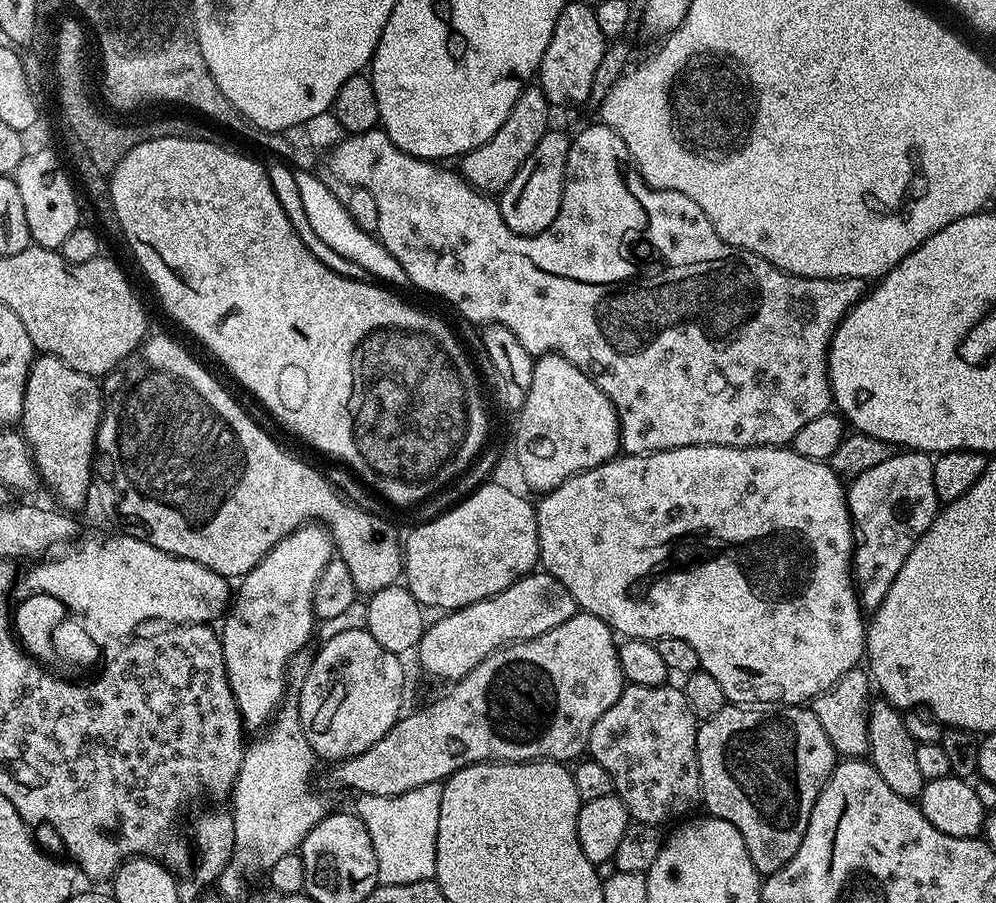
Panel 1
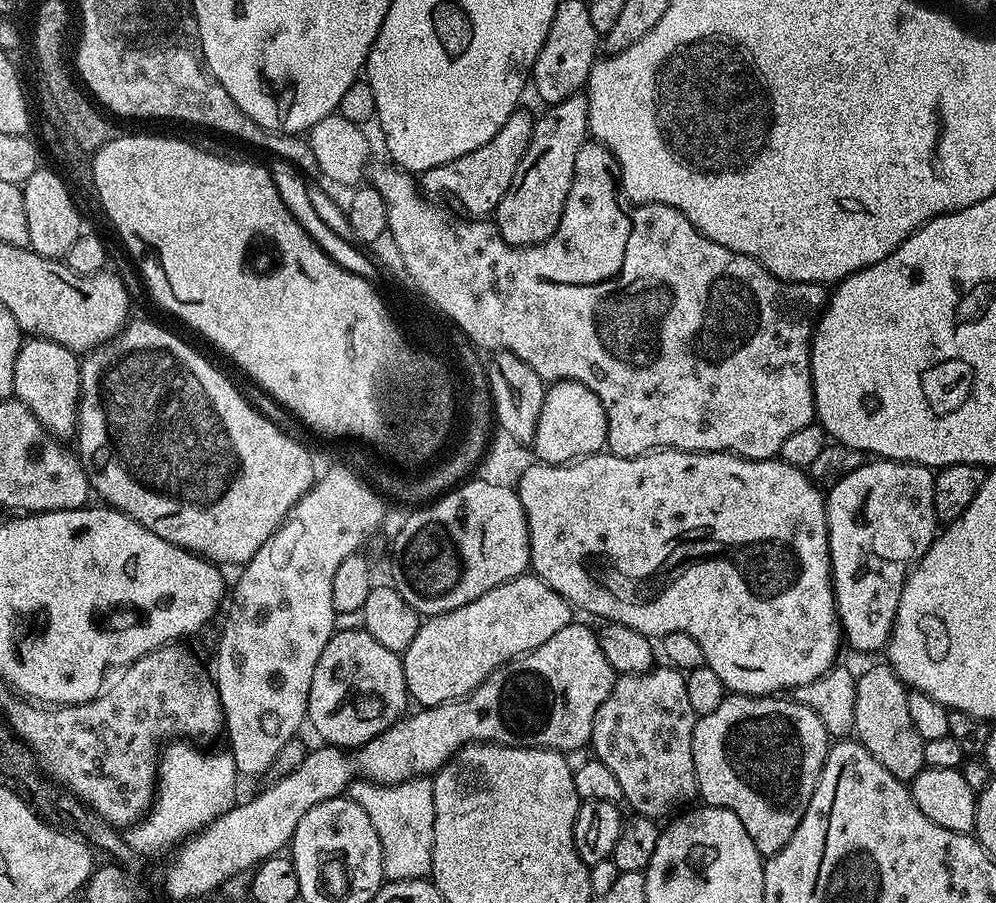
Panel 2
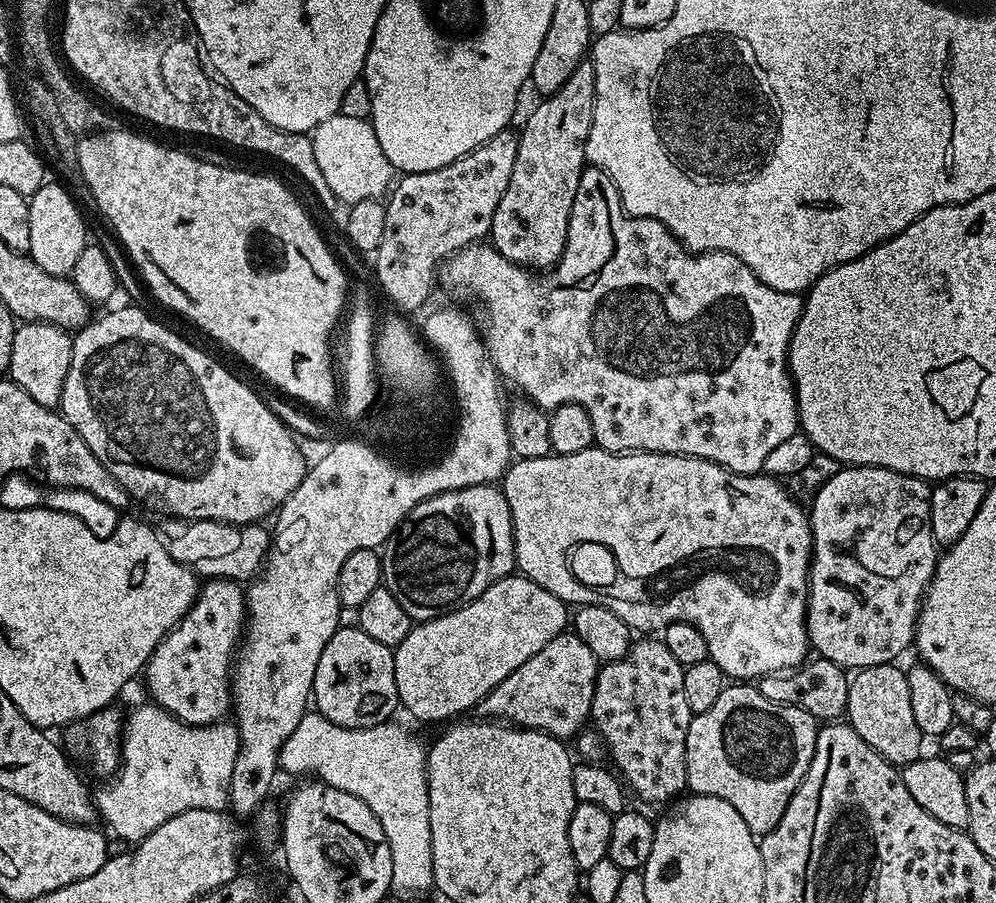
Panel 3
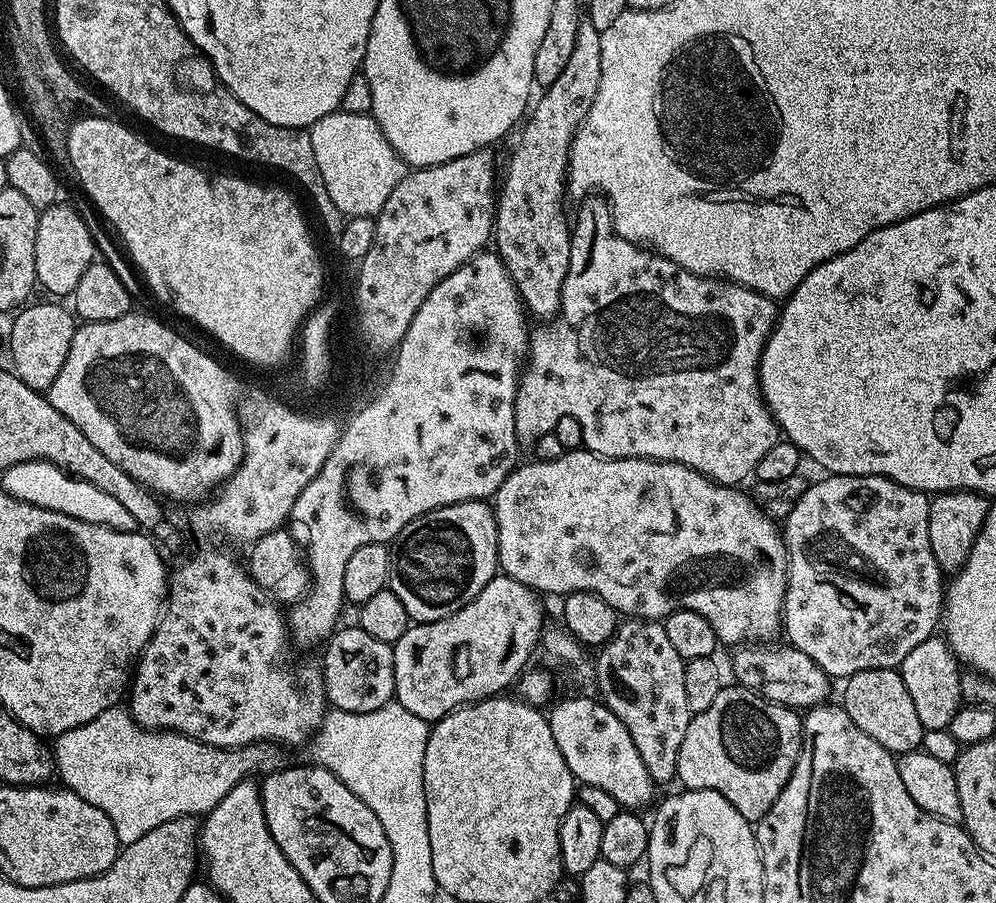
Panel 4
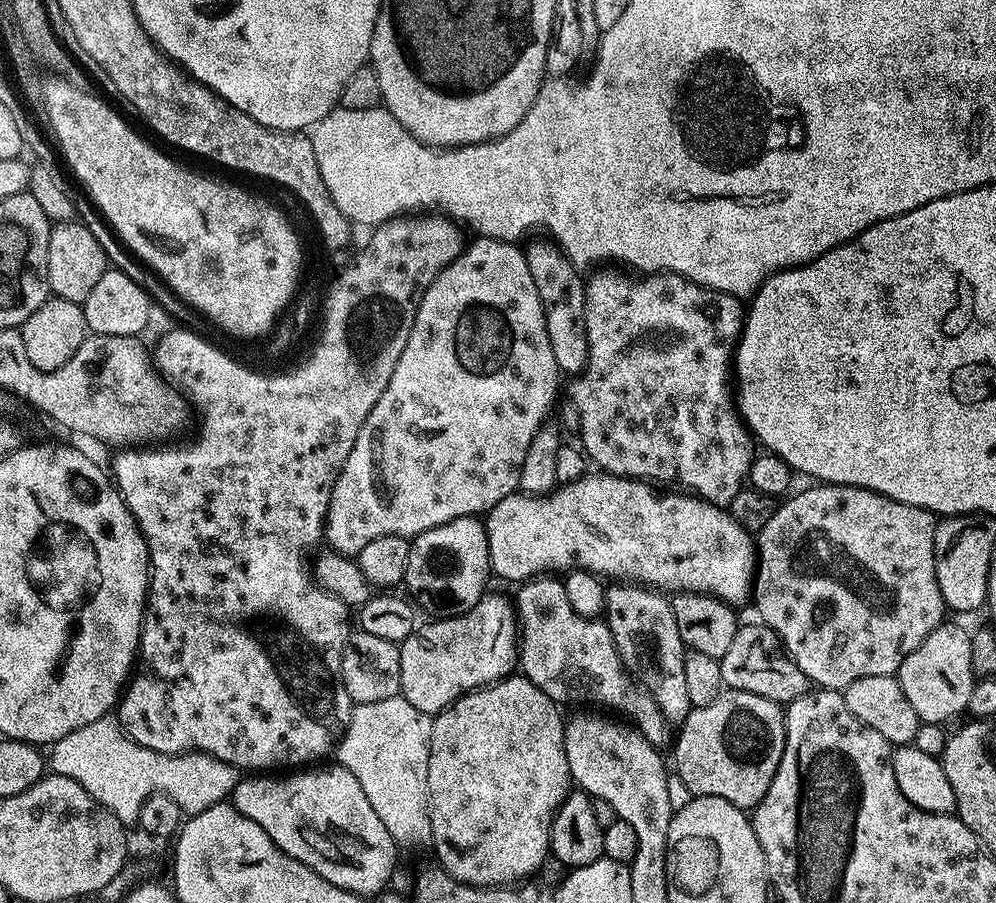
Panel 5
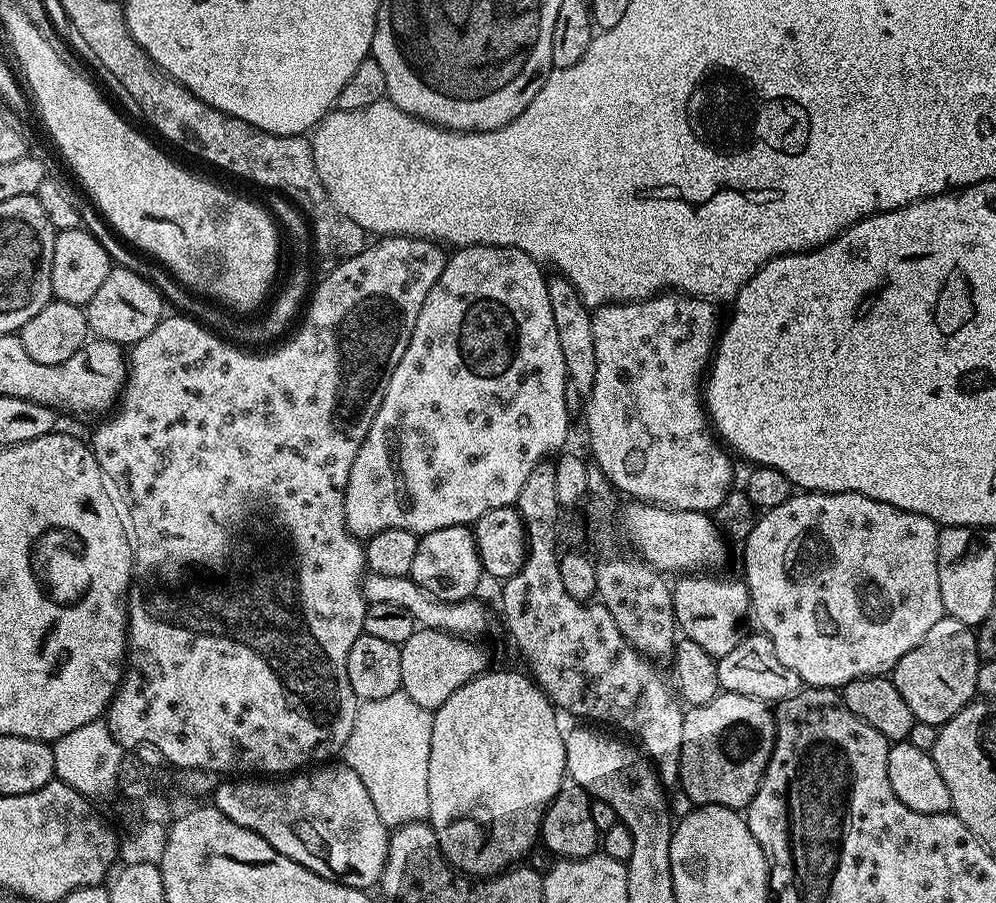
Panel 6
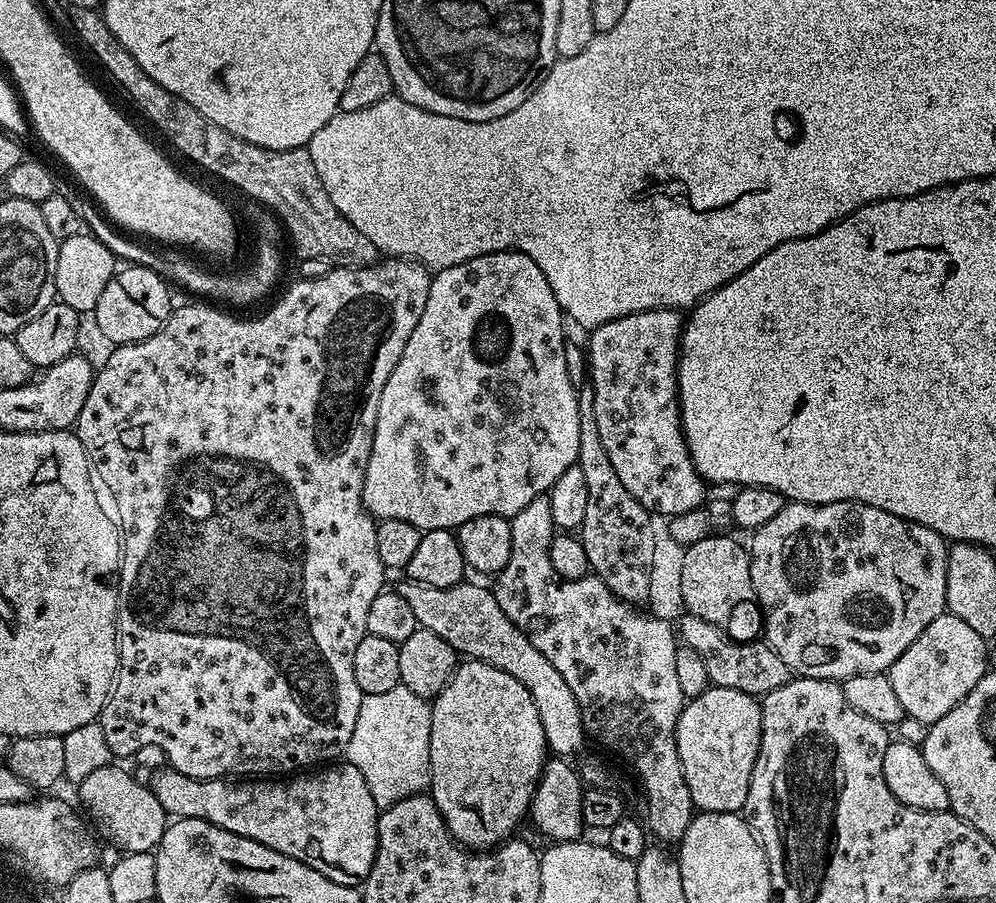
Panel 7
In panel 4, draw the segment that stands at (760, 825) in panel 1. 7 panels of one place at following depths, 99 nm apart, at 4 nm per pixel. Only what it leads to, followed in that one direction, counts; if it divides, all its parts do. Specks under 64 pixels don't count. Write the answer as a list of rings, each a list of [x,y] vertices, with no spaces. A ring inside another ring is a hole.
[[[726,686],[718,698],[714,698],[713,704],[695,713],[690,726],[686,726],[686,738],[682,738],[682,746],[678,749],[676,780],[684,783],[681,785],[685,789],[714,790],[722,794],[742,818],[755,822],[763,818],[770,806],[774,806],[778,794],[782,794],[786,782],[790,782],[803,741],[804,725],[797,709],[770,702],[748,688]]]

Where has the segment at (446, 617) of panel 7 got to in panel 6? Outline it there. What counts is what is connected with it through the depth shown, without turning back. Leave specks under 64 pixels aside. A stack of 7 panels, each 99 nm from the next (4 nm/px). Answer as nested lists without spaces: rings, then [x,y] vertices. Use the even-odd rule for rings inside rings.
[[[368,574],[364,578],[364,599],[369,604],[374,602],[390,602],[410,614],[420,628],[433,628],[439,632],[448,632],[452,636],[465,638],[480,638],[488,628],[488,608],[480,598],[469,598],[458,602],[446,602],[434,598],[418,582],[414,582],[411,575],[390,578],[386,574]]]

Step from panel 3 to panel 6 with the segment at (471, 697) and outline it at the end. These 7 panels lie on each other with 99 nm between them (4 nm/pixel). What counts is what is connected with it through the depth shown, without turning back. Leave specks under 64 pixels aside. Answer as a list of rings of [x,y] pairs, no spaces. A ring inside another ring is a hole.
[[[420,628],[405,644],[399,645],[402,654],[402,682],[401,689],[418,706],[435,710],[466,682],[489,667],[484,652],[479,648],[479,643],[463,636],[452,636],[448,632],[439,632],[433,628]]]

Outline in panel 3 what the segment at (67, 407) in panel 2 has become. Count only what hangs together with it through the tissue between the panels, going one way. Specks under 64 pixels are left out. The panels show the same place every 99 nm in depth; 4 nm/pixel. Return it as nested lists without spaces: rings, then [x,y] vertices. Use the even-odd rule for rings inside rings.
[[[41,320],[24,322],[19,325],[10,346],[10,362],[7,375],[38,406],[46,406],[53,410],[59,409],[62,398],[62,386],[66,382],[66,374],[70,370],[72,357],[72,336],[69,329],[59,328]]]

